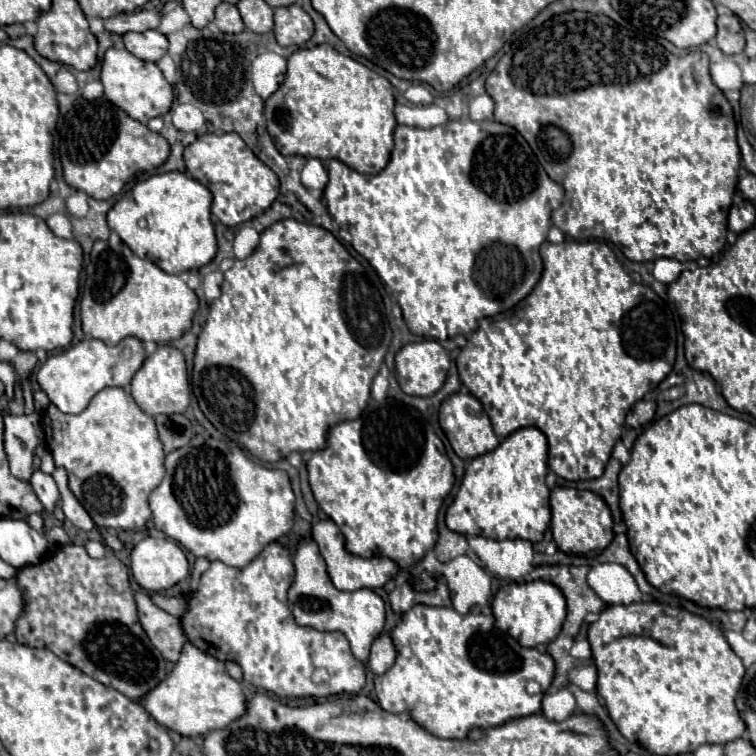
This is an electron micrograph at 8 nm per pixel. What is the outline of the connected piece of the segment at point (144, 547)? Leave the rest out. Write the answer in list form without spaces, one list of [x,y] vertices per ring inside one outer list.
[[[144,538],[132,550],[132,576],[148,592],[162,592],[190,574],[182,548],[166,538]]]

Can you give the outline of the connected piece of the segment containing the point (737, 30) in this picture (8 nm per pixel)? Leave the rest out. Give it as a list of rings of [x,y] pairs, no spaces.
[[[720,14],[716,20],[716,26],[718,26],[718,32],[714,40],[724,54],[738,54],[744,50],[744,32],[734,14]]]

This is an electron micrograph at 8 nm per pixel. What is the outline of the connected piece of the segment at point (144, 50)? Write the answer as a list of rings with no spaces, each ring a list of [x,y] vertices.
[[[146,30],[146,32],[126,32],[122,36],[124,46],[130,54],[134,54],[138,60],[156,62],[160,60],[168,50],[168,40],[158,30]]]

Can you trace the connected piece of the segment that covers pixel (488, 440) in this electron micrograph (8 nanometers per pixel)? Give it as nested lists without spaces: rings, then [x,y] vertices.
[[[456,392],[452,394],[450,398],[446,398],[440,406],[440,426],[450,442],[450,446],[454,448],[454,452],[466,460],[466,458],[476,458],[484,452],[490,452],[494,450],[500,440],[496,438],[494,430],[492,430],[492,424],[490,424],[490,418],[488,414],[482,410],[482,404],[472,396],[472,394],[462,394],[462,392]]]

